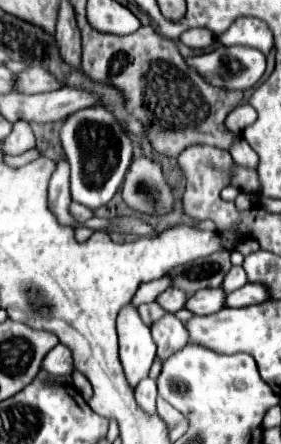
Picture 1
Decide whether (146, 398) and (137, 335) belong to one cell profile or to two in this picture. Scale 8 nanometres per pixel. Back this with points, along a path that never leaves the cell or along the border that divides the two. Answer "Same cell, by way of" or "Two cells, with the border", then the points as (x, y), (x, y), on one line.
Two cells, with the border (134, 389), (137, 387), (137, 384), (143, 378), (146, 378), (149, 375)

